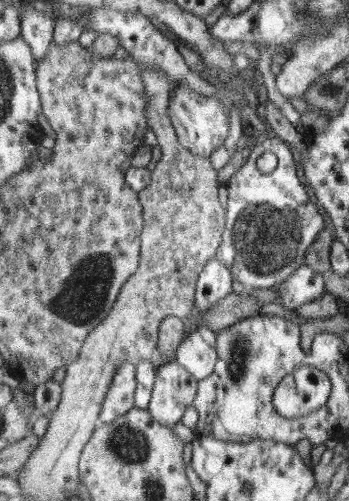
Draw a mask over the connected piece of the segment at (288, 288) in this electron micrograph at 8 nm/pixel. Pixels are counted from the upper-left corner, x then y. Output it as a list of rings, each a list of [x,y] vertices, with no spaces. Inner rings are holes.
[[[306,263],[299,271],[293,272],[287,280],[273,288],[279,293],[276,303],[294,312],[297,307],[311,303],[315,297],[319,299],[319,293],[327,289],[322,274]]]

